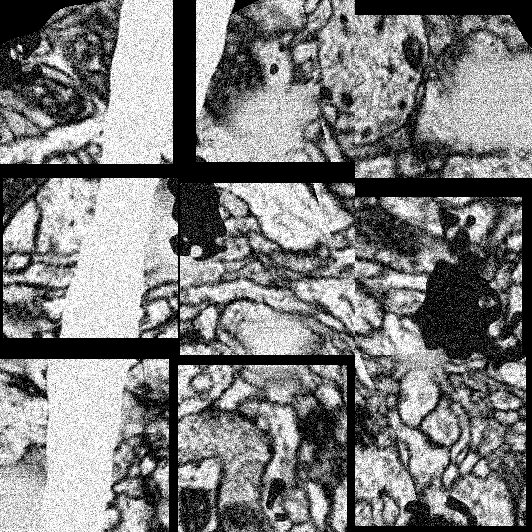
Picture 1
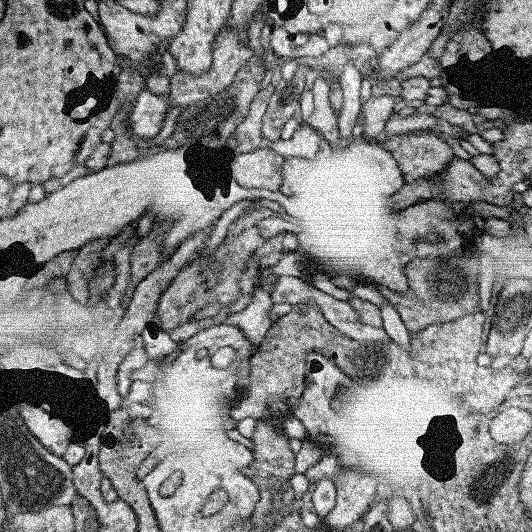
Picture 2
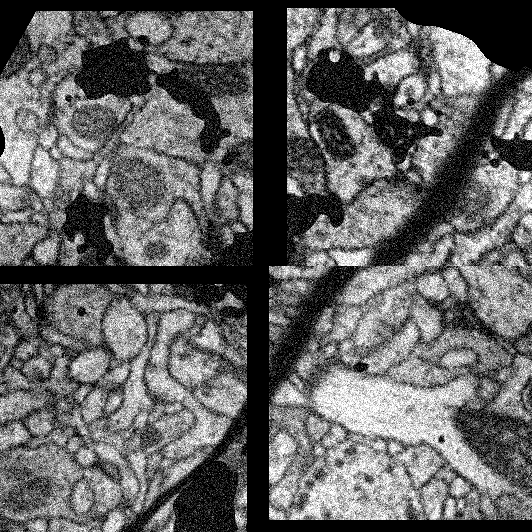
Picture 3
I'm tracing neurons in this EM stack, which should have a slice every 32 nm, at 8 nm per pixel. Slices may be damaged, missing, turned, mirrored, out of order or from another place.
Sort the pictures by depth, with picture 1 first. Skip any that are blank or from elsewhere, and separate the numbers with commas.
1, 2, 3

